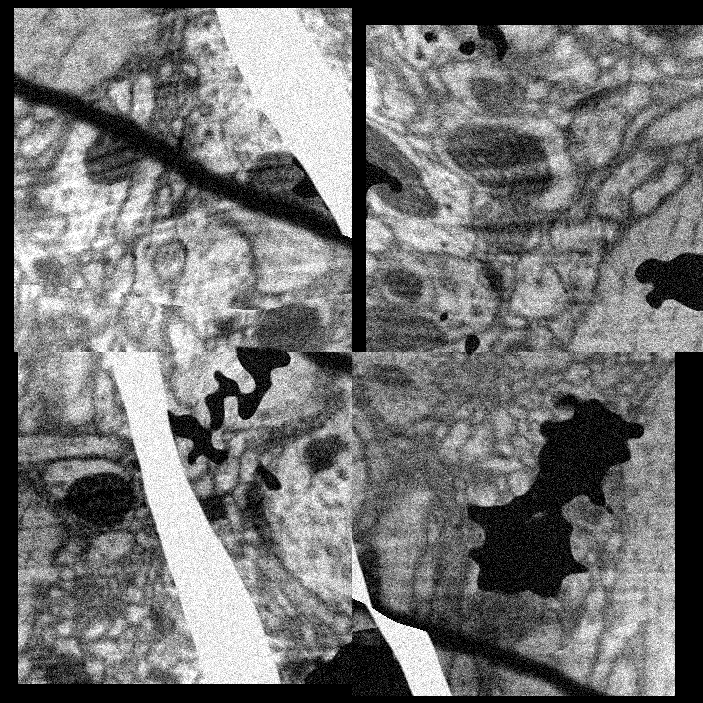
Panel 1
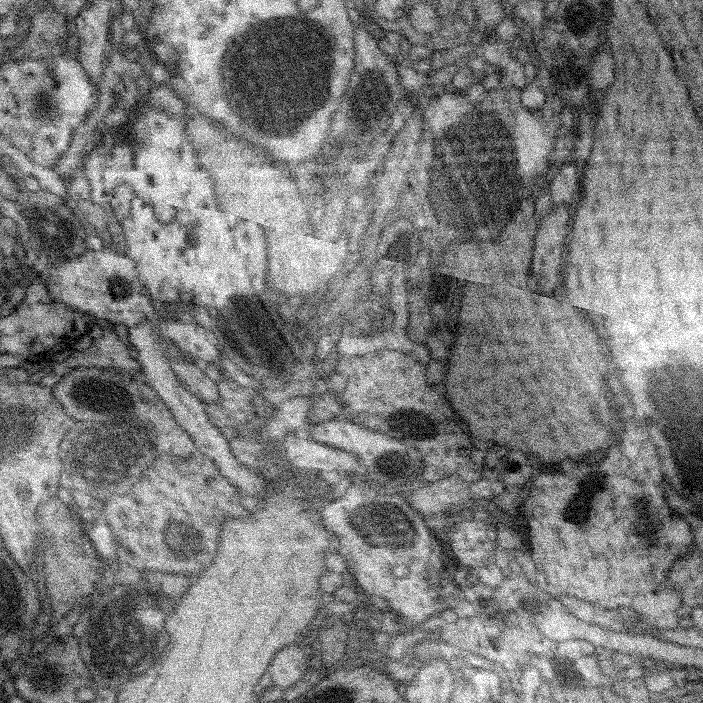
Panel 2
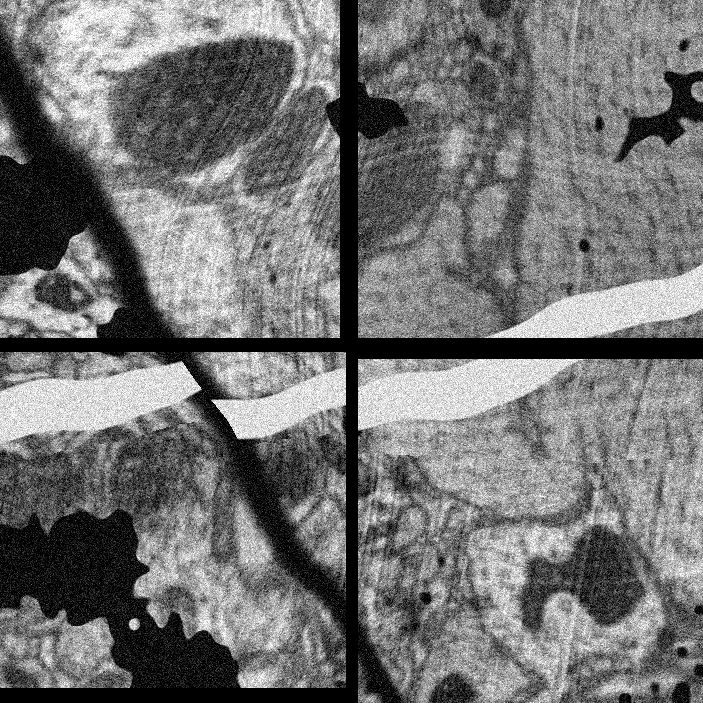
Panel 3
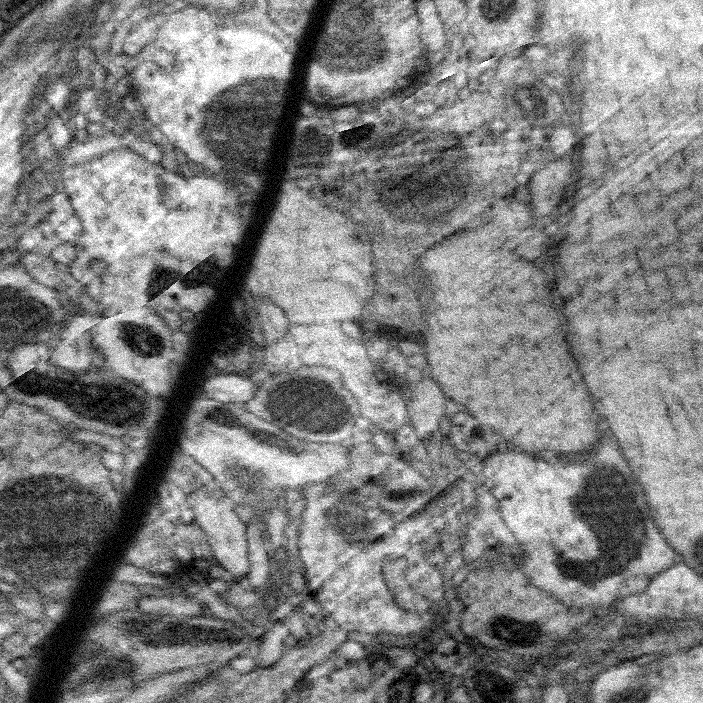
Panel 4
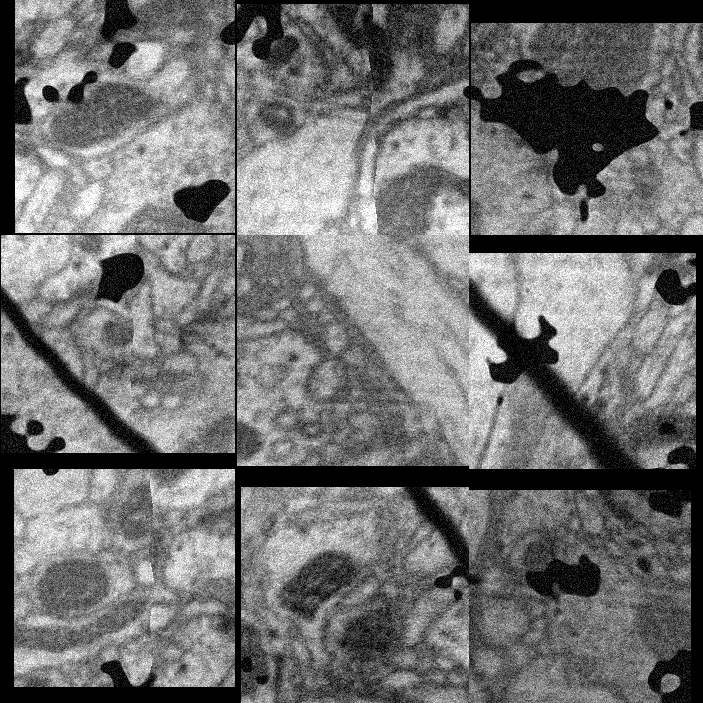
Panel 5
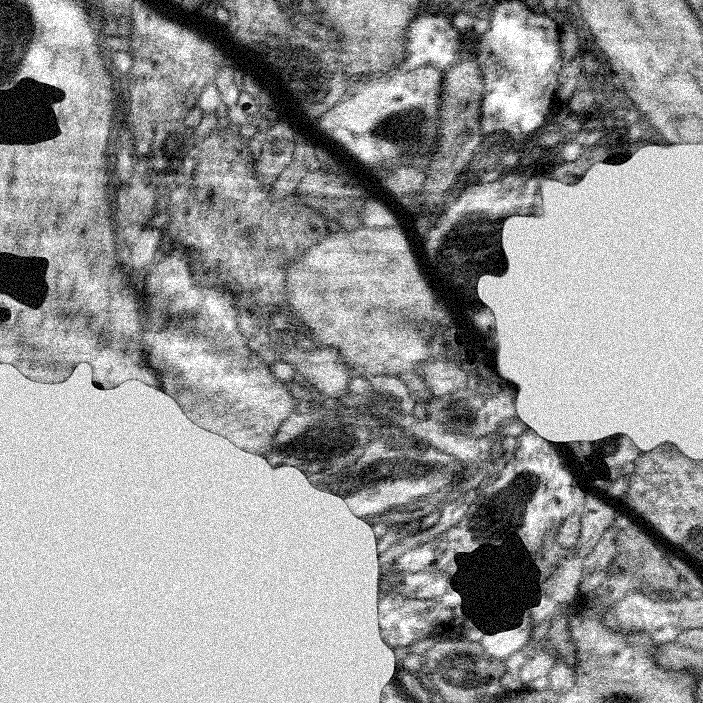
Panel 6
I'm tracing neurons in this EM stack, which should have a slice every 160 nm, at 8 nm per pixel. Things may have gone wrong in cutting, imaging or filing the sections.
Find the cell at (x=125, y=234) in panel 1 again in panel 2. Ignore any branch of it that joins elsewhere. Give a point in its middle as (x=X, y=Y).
(x=93, y=22)

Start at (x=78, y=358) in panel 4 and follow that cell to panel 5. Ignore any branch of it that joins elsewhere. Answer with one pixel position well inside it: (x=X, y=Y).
(x=146, y=56)

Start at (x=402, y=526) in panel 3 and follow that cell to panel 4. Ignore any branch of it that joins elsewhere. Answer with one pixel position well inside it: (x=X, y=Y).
(x=426, y=403)

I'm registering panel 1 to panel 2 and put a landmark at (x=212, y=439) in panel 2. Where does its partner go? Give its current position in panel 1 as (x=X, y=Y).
(x=609, y=167)

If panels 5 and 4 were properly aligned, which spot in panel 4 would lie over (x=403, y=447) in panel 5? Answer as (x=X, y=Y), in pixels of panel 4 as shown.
(x=19, y=274)

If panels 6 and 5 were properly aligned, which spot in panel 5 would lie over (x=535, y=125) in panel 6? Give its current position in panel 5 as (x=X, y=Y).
(x=445, y=62)

